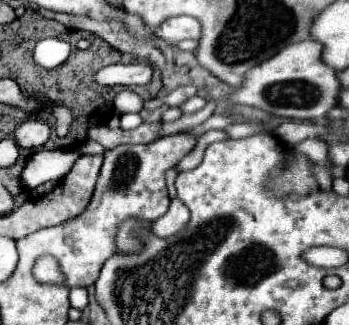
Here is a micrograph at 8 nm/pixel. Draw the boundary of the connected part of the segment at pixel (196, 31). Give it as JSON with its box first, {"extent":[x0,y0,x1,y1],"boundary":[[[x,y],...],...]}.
{"extent":[155,17,201,43],"boundary":[[[173,17],[167,19],[167,23],[161,23],[155,29],[155,35],[165,39],[167,43],[177,43],[183,39],[193,39],[199,41],[201,37],[201,23],[195,17]]]}

